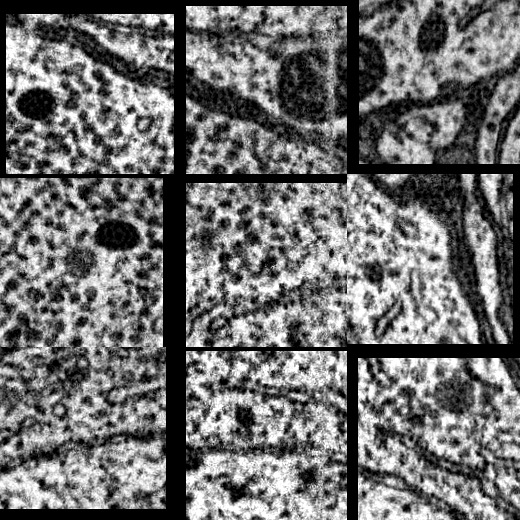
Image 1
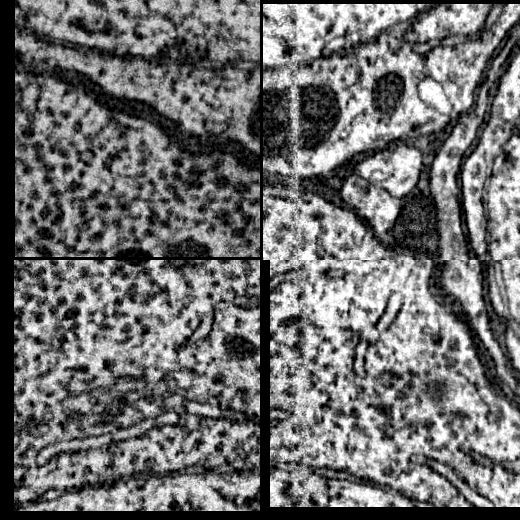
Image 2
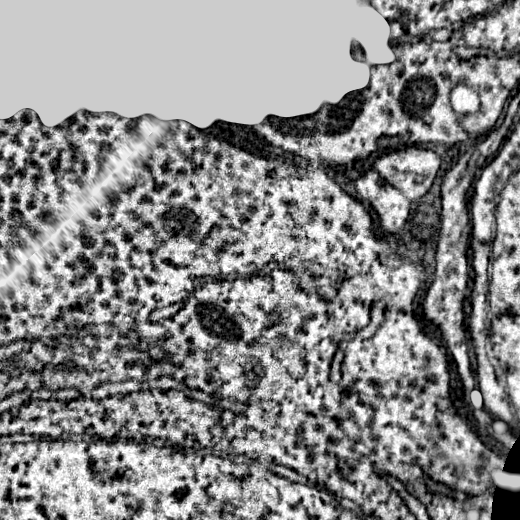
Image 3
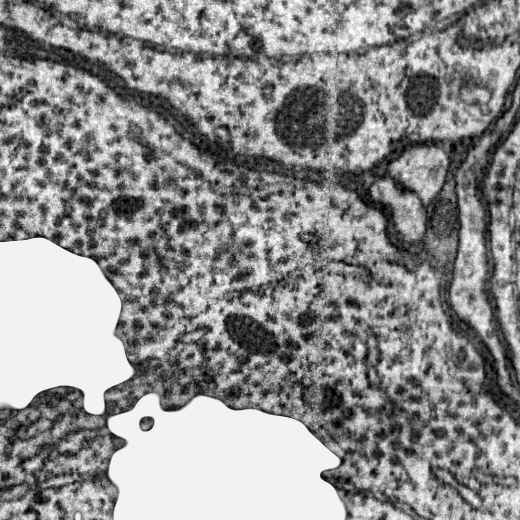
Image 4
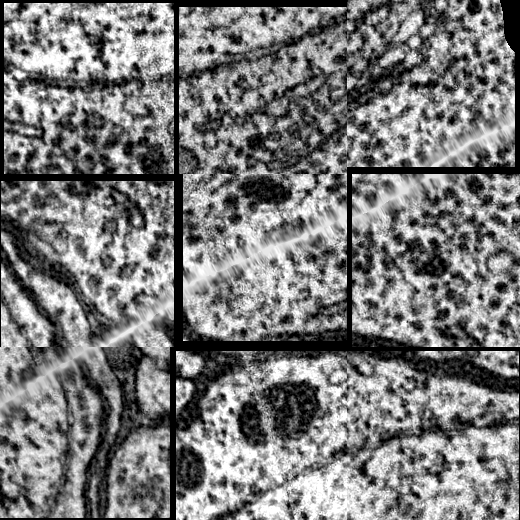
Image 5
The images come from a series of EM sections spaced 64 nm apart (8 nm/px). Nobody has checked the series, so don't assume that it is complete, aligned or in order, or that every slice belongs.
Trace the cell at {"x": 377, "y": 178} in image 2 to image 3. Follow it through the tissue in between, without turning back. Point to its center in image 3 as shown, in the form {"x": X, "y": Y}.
{"x": 411, "y": 169}

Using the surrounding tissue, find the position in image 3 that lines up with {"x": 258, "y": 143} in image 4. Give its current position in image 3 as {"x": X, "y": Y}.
{"x": 247, "y": 130}

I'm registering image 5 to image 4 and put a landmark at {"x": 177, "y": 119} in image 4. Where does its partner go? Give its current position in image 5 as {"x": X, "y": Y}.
{"x": 408, "y": 368}

